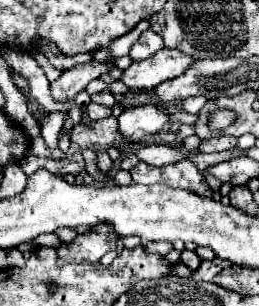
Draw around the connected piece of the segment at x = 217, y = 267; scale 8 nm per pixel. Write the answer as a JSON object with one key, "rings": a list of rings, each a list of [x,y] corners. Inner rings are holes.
{"rings":[[[214,258],[214,260],[202,260],[200,268],[194,272],[192,280],[196,282],[212,282],[212,278],[224,270],[224,260],[222,258]]]}

